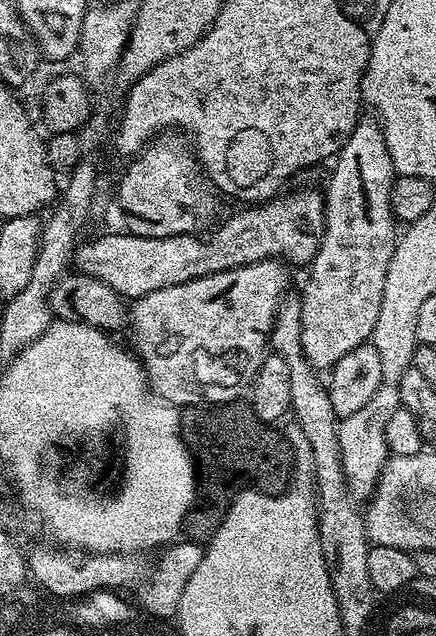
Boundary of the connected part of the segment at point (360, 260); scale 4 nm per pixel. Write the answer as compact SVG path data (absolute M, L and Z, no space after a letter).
M359 118L348 141L344 141L338 151L332 166L334 172L330 175L330 184L324 187L326 228L322 234L320 249L308 265L310 276L306 279L306 288L300 291L303 351L311 366L322 373L329 372L330 368L336 365L336 361L344 357L344 353L352 353L352 349L356 349L373 336L376 316L380 314L380 301L384 297L384 277L388 277L388 265L392 261L396 242L396 220L390 204L390 190L396 172L382 128L373 118Z

